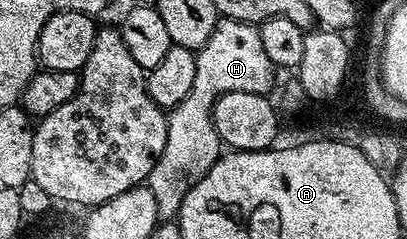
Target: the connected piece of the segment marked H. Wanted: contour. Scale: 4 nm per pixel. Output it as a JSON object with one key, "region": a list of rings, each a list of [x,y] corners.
{"region":[[[219,17],[212,36],[196,54],[196,80],[192,92],[169,111],[168,140],[164,152],[156,160],[152,172],[146,177],[145,187],[156,196],[159,219],[177,219],[184,204],[184,196],[205,176],[220,157],[219,151],[210,150],[212,142],[212,115],[220,96],[228,92],[256,92],[269,95],[274,86],[276,67],[268,60],[268,52],[260,40],[258,26],[235,18]]]}

